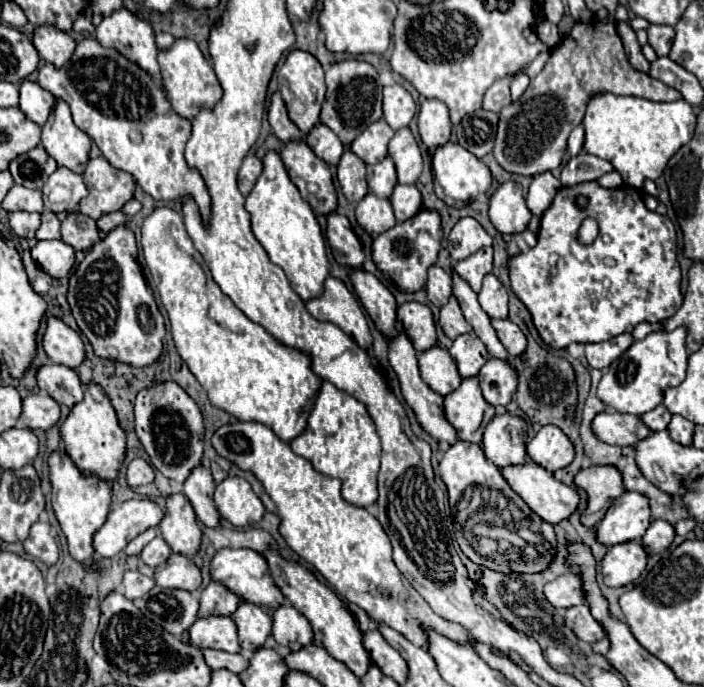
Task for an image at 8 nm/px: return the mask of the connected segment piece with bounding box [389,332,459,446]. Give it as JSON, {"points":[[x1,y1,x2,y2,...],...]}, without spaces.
{"points":[[401,332,395,340,389,340,389,362,395,370,395,374,399,376,399,382,401,382,401,392,407,400,407,404,413,408,415,416,417,416,417,422,421,424,421,428,433,436,435,440,439,440,441,446,453,446,459,438,457,438,457,432,453,430,453,426,449,424,449,420,445,418,445,412,443,412,443,396,433,392,421,378,419,374,419,364,417,364,417,352,413,350,413,344,409,342,409,338]]}

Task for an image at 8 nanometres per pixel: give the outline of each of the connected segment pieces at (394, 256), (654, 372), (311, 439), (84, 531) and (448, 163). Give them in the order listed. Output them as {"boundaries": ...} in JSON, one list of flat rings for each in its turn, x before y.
{"boundaries":[[[421,210,411,220,395,224,391,230,375,236,373,240,373,262,387,274,403,292,417,292,427,282,427,270,437,262,441,248,441,218,435,210]],[[675,328,673,332,659,330,647,334,643,340,637,340,621,354,619,362,615,360,603,374,597,396,603,404,615,408,617,412,627,412,641,416,663,402,663,392,669,386,679,386,685,380,687,370,687,328]],[[323,380,317,400,309,412,303,434,293,438,289,444,295,454,307,458,313,464,313,468,319,470,321,474,341,478,343,480,341,496,347,502,367,508,377,500,381,442,365,404,353,398,351,394]],[[57,452,49,456,49,474,51,474,51,486,53,486,53,498,51,498,53,510,67,538,69,552,77,562,87,562,89,558,95,556,93,538,101,530,101,526,107,522,109,510,111,510,111,488,107,482,95,476,85,478,67,456,61,458]],[[447,142,445,146,439,146,433,152,433,184,435,184,435,194,447,206,463,208,467,202,475,200,481,192,485,192,491,186,491,172,479,158,469,154,469,150,453,142]]]}

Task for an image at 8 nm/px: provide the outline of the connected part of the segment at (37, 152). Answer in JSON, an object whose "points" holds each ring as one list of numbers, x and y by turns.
{"points":[[39,144,33,150,17,156,9,164,9,172,15,180,15,184,21,184,25,188,41,190,47,178,55,172,57,164,55,160,45,152,45,148]]}

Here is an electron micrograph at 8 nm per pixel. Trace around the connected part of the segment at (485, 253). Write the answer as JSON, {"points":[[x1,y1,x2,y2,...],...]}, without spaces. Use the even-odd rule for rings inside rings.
{"points":[[481,248,467,260,453,264,453,270,469,282,469,286,479,292,483,278,493,270,493,248]]}

